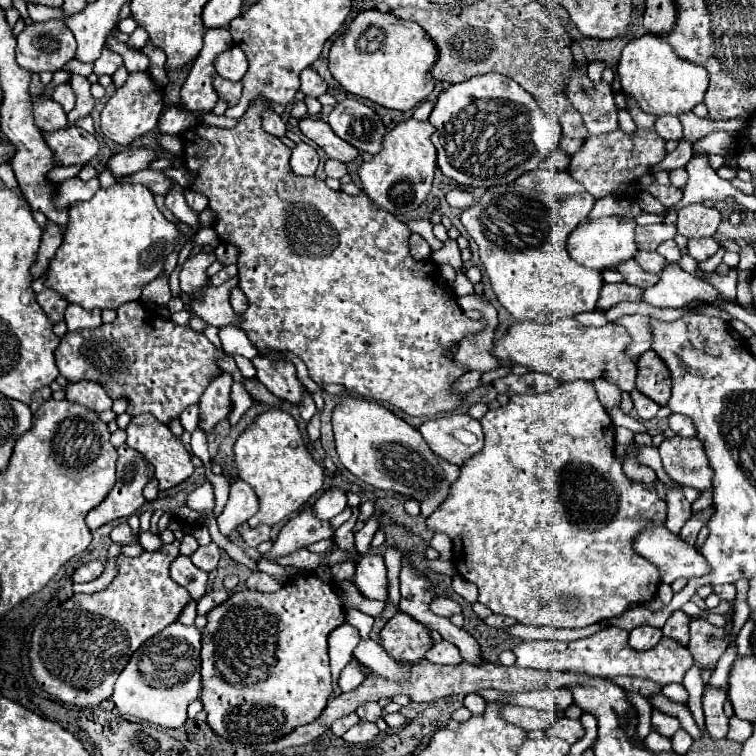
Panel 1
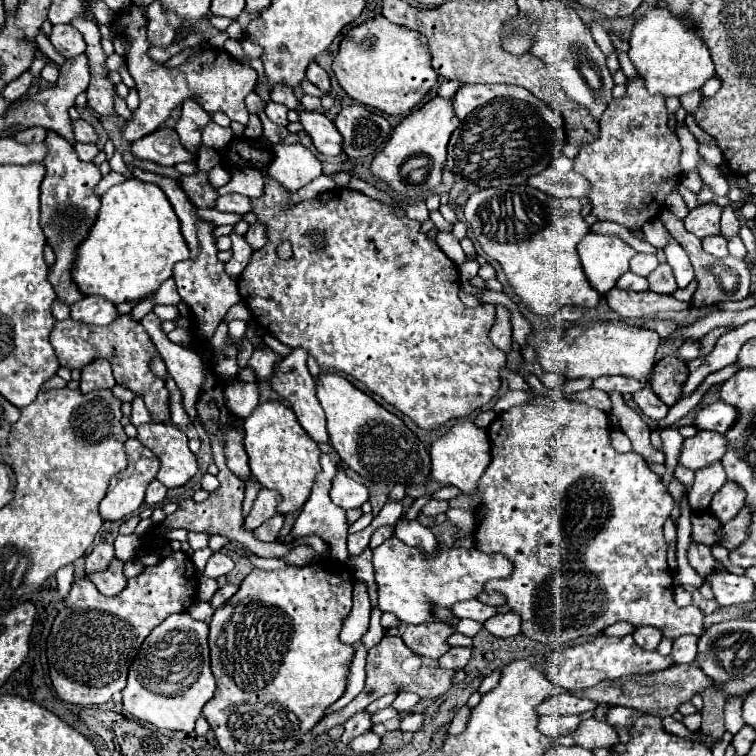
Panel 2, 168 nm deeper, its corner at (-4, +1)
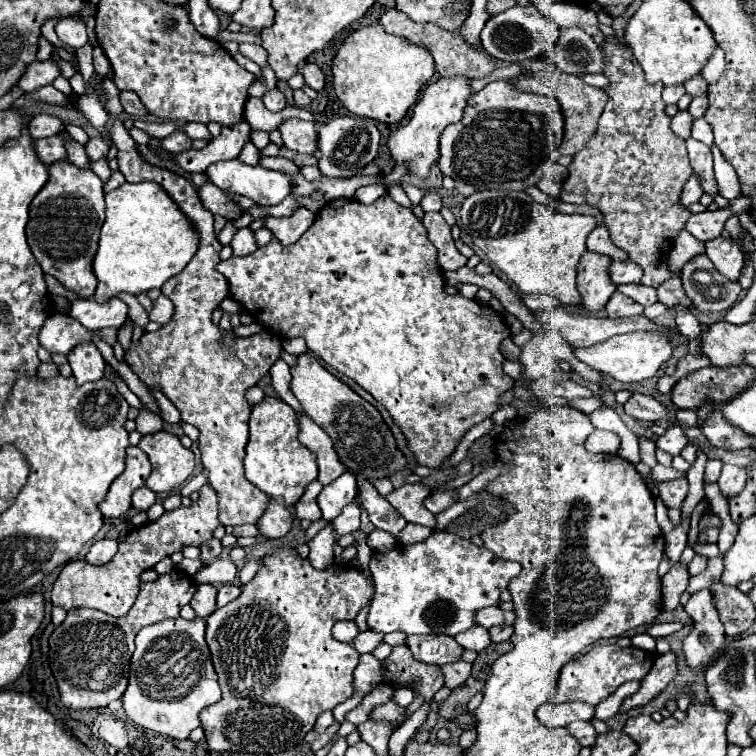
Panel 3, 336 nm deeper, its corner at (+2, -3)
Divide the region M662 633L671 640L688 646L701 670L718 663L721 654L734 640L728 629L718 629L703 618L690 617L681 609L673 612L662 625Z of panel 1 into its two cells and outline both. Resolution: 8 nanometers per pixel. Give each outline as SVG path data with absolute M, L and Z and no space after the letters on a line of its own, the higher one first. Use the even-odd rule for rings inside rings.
M681 609L673 612L668 617L667 622L662 625L662 633L665 637L670 637L671 640L676 640L684 646L688 646L690 631L689 620L690 616L683 613Z
M691 617L689 631L688 648L701 670L716 666L721 654L734 640L728 629L718 629L703 618Z

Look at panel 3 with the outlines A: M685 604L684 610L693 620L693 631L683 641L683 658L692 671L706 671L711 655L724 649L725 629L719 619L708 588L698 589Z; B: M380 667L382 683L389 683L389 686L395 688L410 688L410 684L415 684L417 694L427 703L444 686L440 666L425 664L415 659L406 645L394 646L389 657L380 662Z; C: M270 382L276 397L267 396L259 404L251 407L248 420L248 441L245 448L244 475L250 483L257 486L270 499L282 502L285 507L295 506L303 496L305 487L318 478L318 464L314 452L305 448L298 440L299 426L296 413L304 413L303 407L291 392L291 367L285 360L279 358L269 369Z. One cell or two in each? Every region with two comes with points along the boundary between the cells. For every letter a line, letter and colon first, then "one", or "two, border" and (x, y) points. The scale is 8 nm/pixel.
A: one
B: one
C: two, border (276, 397), (282, 399), (296, 412)

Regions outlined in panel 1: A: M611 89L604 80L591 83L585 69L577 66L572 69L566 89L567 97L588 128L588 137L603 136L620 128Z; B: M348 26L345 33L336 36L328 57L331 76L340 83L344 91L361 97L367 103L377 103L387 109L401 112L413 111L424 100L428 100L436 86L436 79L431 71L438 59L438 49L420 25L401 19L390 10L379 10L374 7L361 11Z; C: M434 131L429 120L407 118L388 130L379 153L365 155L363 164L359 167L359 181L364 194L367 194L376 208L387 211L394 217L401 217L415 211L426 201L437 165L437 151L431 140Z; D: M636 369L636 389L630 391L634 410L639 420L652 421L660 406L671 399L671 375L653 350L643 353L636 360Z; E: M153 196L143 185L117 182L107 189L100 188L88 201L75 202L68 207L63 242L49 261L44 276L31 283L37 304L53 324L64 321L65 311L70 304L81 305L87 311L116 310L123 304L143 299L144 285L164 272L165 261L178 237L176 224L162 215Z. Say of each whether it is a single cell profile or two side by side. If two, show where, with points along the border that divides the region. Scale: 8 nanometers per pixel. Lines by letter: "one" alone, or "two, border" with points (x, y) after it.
A: one
B: one
C: one
D: two, border (636, 389), (648, 396), (659, 406)
E: two, border (44, 275), (43, 282), (70, 303)

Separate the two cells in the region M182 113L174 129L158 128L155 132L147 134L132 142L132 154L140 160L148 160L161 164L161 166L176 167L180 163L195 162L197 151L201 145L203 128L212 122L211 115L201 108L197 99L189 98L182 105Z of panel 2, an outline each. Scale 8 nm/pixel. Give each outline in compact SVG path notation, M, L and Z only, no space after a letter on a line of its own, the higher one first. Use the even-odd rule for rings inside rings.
M189 98L182 105L182 113L174 129L183 147L197 152L201 145L203 128L212 122L211 115L201 108L197 99Z
M161 127L132 142L132 152L137 159L156 162L167 167L195 162L198 157L197 152L183 147L175 129Z

